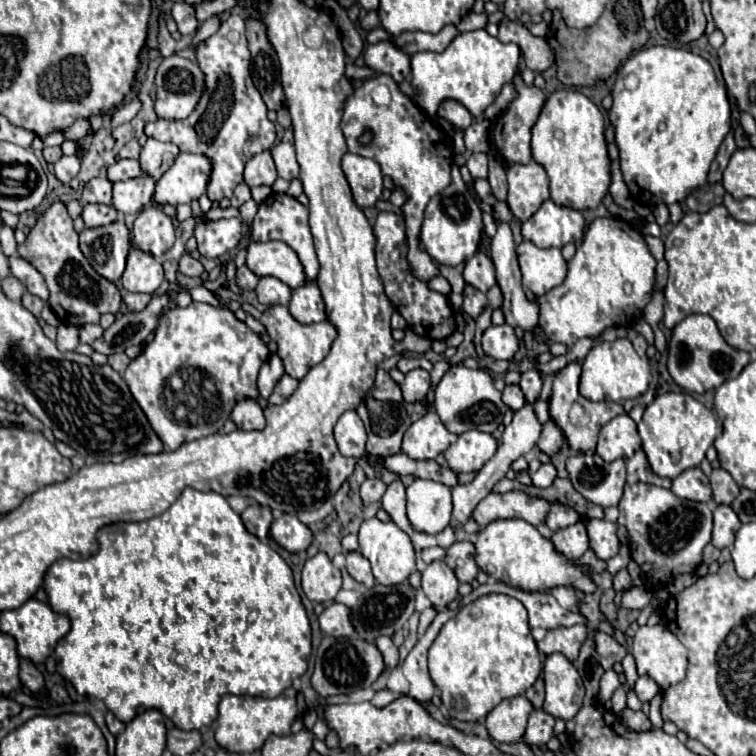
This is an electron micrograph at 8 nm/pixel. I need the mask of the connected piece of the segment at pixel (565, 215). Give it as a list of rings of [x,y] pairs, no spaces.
[[[546,200],[540,206],[540,210],[522,224],[522,236],[540,248],[562,248],[568,242],[580,244],[584,238],[584,230],[586,230],[586,220],[578,210],[566,208],[566,206],[556,206],[552,200]]]

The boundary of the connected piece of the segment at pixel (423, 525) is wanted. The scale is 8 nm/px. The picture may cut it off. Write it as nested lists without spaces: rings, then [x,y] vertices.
[[[414,480],[406,488],[406,508],[408,508],[408,520],[412,522],[416,530],[432,534],[432,536],[440,534],[448,526],[448,512],[452,508],[450,488],[434,480]]]

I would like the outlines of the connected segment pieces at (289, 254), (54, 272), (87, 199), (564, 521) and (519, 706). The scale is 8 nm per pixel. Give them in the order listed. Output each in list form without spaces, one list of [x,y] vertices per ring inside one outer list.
[[[252,242],[248,246],[246,266],[256,276],[274,276],[288,284],[292,290],[308,284],[300,258],[284,242]]]
[[[62,202],[52,204],[36,222],[32,232],[28,234],[26,242],[18,246],[18,254],[32,262],[36,270],[46,278],[50,298],[48,306],[60,318],[60,322],[70,326],[84,326],[84,324],[98,324],[102,314],[116,314],[122,306],[120,290],[104,280],[84,258],[78,248],[78,234],[72,228],[72,218],[66,212]]]
[[[92,178],[82,192],[82,204],[112,204],[112,182],[108,178]]]
[[[552,504],[550,512],[548,512],[548,518],[546,518],[546,526],[556,532],[560,528],[566,528],[566,526],[572,526],[578,522],[578,512],[564,506],[564,504]]]
[[[526,696],[502,700],[486,716],[486,730],[490,738],[506,744],[524,742],[524,728],[528,724],[530,712],[532,712],[532,704],[526,700]]]

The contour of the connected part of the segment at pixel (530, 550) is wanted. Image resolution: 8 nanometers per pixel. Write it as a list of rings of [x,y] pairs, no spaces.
[[[516,518],[494,520],[492,524],[480,528],[480,532],[476,534],[474,548],[476,548],[476,564],[482,572],[506,584],[512,582],[512,586],[522,588],[526,592],[550,590],[554,586],[574,586],[576,590],[582,590],[582,592],[596,590],[584,566],[576,566],[574,562],[558,554],[552,542],[548,538],[542,538],[540,532],[524,520],[516,520]]]

